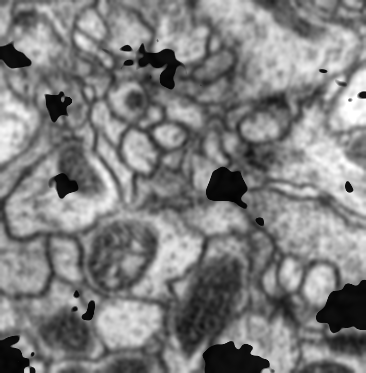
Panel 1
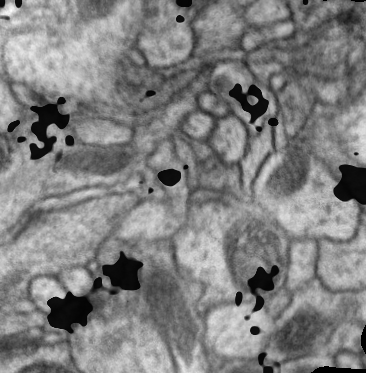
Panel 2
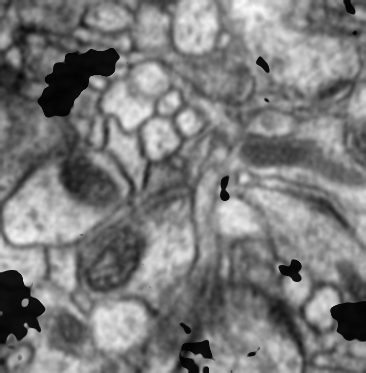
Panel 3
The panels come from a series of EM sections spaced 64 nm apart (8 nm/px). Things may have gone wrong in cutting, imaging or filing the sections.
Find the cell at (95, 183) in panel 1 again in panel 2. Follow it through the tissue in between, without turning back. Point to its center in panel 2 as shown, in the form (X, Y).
(307, 201)

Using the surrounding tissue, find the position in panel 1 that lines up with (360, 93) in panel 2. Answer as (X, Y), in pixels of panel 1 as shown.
(13, 92)

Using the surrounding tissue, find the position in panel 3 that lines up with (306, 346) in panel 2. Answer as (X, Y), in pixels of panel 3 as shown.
(57, 339)

